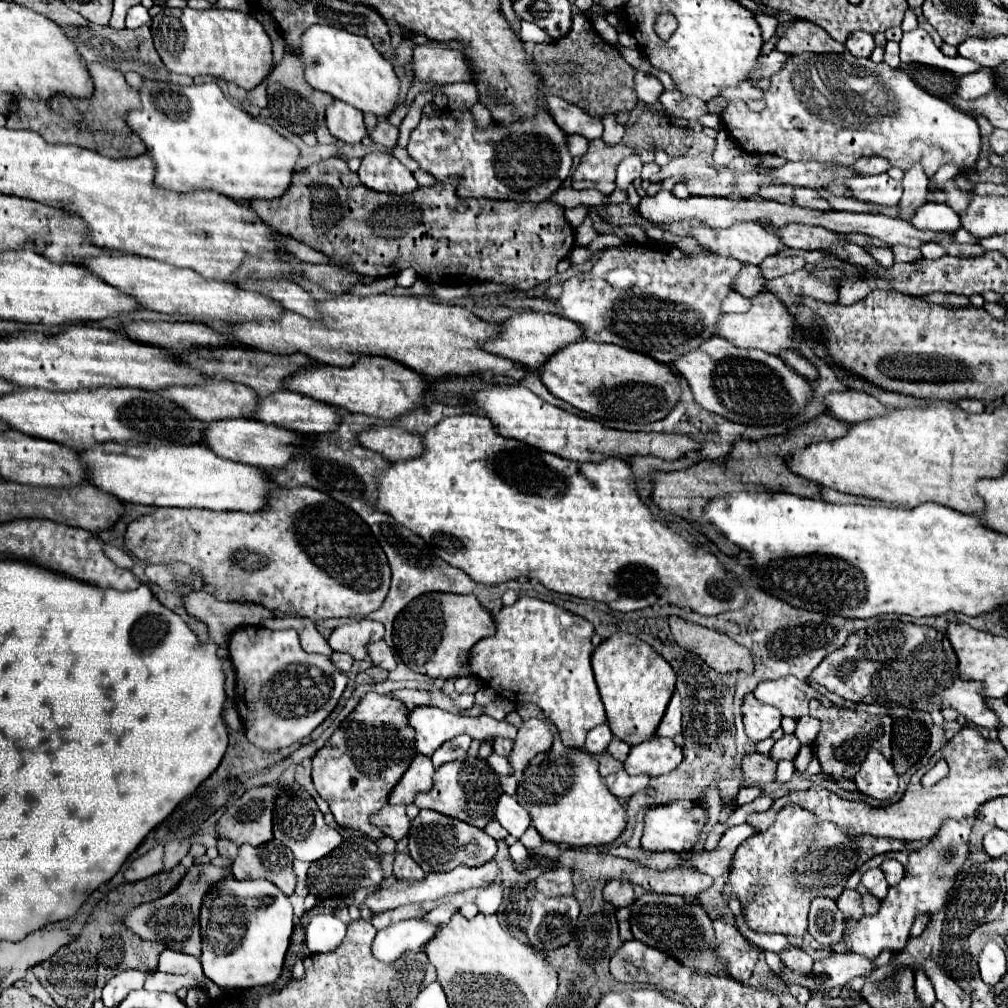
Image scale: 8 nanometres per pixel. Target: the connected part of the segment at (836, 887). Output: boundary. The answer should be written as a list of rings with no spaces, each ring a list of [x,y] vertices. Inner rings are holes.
[[[786,805],[770,829],[740,843],[730,877],[722,889],[722,899],[728,903],[730,897],[736,897],[744,907],[748,927],[758,933],[802,937],[807,932],[812,897],[838,899],[848,877],[862,863],[874,855],[900,849],[904,849],[904,843],[898,839],[848,837],[836,825],[820,825],[800,805]]]

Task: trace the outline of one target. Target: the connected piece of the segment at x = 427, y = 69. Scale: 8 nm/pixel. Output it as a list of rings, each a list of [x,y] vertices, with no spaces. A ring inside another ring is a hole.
[[[428,41],[414,47],[412,59],[414,81],[448,85],[460,81],[472,81],[472,71],[464,59],[464,47],[460,43]]]

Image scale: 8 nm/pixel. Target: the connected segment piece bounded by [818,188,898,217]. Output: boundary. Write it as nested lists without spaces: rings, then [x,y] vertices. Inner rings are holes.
[[[819,189],[819,195],[826,199],[833,210],[850,211],[856,213],[873,213],[883,214],[890,217],[898,217],[898,209],[896,207],[879,206],[871,203],[862,203],[854,198],[830,196],[827,189]]]

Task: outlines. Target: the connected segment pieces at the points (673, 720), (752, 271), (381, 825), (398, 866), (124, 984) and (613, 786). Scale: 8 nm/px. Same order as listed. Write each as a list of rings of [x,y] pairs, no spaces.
[[[674,693],[670,699],[670,705],[662,717],[662,723],[658,725],[654,737],[668,737],[672,739],[678,747],[684,745],[682,741],[682,705],[680,705],[680,695]]]
[[[746,265],[740,271],[740,277],[736,281],[736,291],[742,293],[744,297],[756,297],[756,295],[760,295],[760,293],[766,291],[766,285],[768,285],[768,279],[762,277],[760,267]]]
[[[386,803],[378,813],[372,815],[370,821],[384,835],[392,837],[394,841],[400,841],[408,833],[408,829],[410,829],[410,819],[406,815],[404,805],[390,805],[390,803]]]
[[[396,853],[394,877],[398,881],[422,881],[426,877],[426,873],[420,869],[420,865],[408,853]]]
[[[124,971],[124,973],[118,973],[102,989],[104,1005],[106,1007],[118,1007],[120,1001],[124,1001],[130,991],[142,989],[146,977],[148,977],[148,973],[144,973],[144,971]]]
[[[622,769],[622,771],[606,777],[606,787],[610,789],[610,793],[614,793],[614,797],[618,797],[618,799],[630,799],[636,791],[648,787],[648,781],[650,781],[648,775],[630,777],[630,775],[624,773],[624,769]]]

